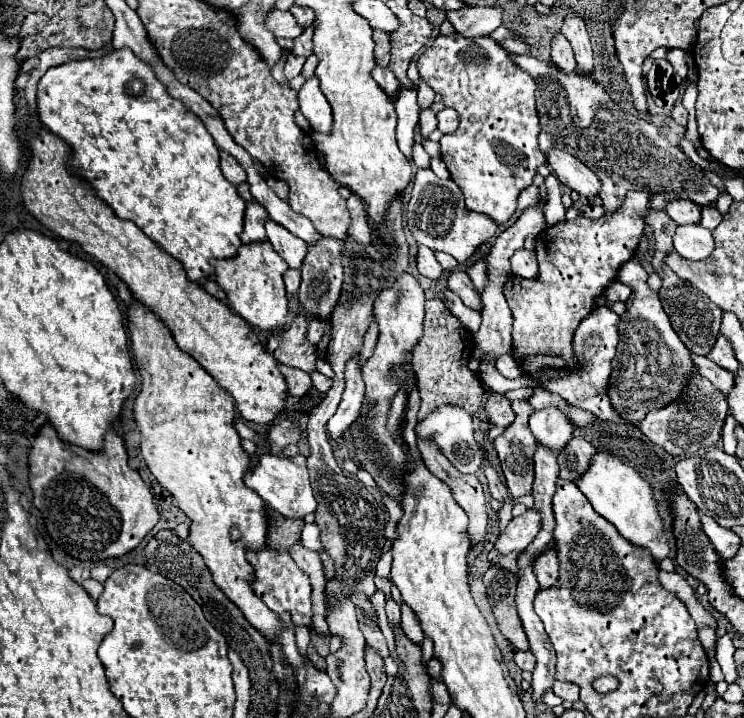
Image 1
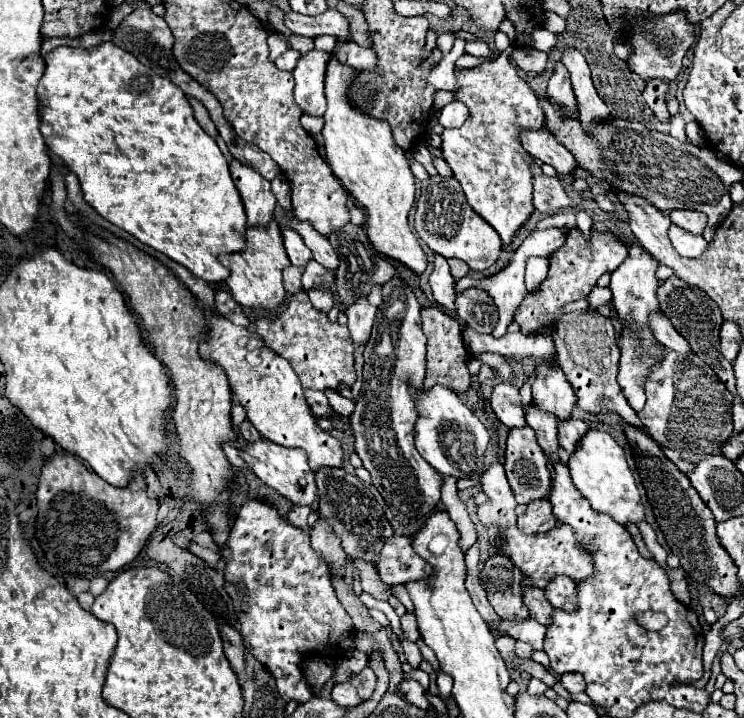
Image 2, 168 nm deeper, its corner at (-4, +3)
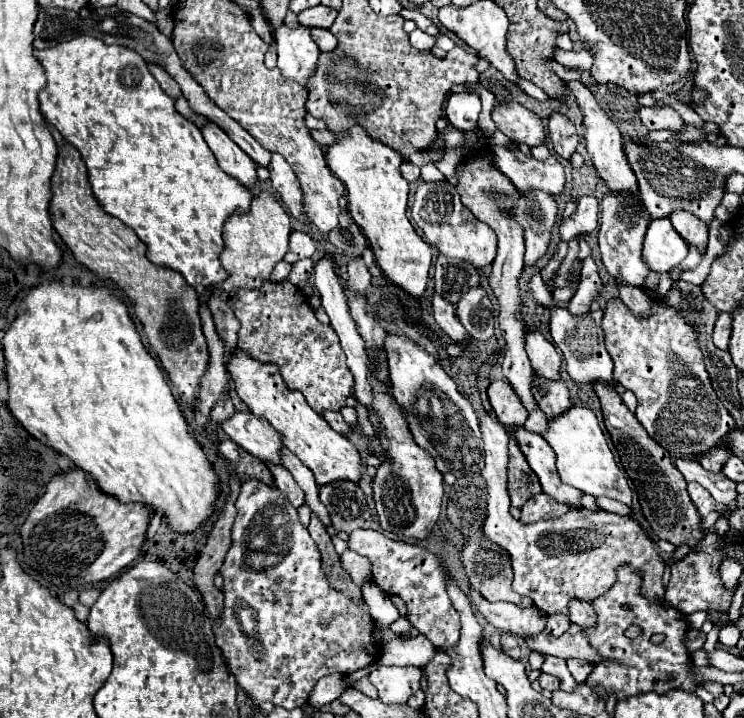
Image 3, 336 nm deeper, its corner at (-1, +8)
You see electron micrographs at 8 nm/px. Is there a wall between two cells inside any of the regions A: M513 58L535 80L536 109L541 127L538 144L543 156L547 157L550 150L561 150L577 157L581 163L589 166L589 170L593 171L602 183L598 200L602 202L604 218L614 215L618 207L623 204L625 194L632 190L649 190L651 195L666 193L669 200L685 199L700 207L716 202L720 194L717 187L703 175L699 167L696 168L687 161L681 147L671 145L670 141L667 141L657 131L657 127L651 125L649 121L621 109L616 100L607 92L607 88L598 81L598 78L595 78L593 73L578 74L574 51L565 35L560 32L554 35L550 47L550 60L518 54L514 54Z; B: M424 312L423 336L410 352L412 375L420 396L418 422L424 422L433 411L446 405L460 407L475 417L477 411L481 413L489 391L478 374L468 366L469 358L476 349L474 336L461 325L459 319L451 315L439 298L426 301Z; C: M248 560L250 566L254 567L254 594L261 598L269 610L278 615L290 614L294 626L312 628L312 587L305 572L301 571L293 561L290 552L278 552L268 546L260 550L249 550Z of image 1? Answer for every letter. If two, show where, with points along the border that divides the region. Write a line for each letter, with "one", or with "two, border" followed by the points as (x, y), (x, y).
A: two, border (550, 59), (562, 70), (575, 70)
B: one
C: one

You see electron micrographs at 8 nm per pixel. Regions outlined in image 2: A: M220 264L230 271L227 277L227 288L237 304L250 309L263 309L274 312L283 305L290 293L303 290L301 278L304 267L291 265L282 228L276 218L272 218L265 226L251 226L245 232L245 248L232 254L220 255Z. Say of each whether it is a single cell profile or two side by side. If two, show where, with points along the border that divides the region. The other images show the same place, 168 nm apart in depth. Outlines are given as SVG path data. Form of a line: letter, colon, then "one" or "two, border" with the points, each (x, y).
A: two, border (290, 265), (281, 272), (281, 283), (288, 294)

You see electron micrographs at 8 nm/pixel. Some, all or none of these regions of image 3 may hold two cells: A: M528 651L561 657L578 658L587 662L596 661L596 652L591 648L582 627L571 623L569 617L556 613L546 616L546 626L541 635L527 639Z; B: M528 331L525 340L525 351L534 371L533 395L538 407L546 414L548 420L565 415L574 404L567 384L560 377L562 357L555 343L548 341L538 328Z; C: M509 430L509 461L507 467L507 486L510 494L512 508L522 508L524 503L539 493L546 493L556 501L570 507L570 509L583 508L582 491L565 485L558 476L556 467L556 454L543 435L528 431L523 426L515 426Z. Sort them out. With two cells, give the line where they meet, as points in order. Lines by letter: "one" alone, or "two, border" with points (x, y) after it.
A: two, border (571, 623), (558, 636), (544, 632)
B: two, border (534, 374), (548, 381), (560, 379)
C: two, border (514, 427), (521, 452), (527, 460), (529, 467), (537, 476), (543, 491)

